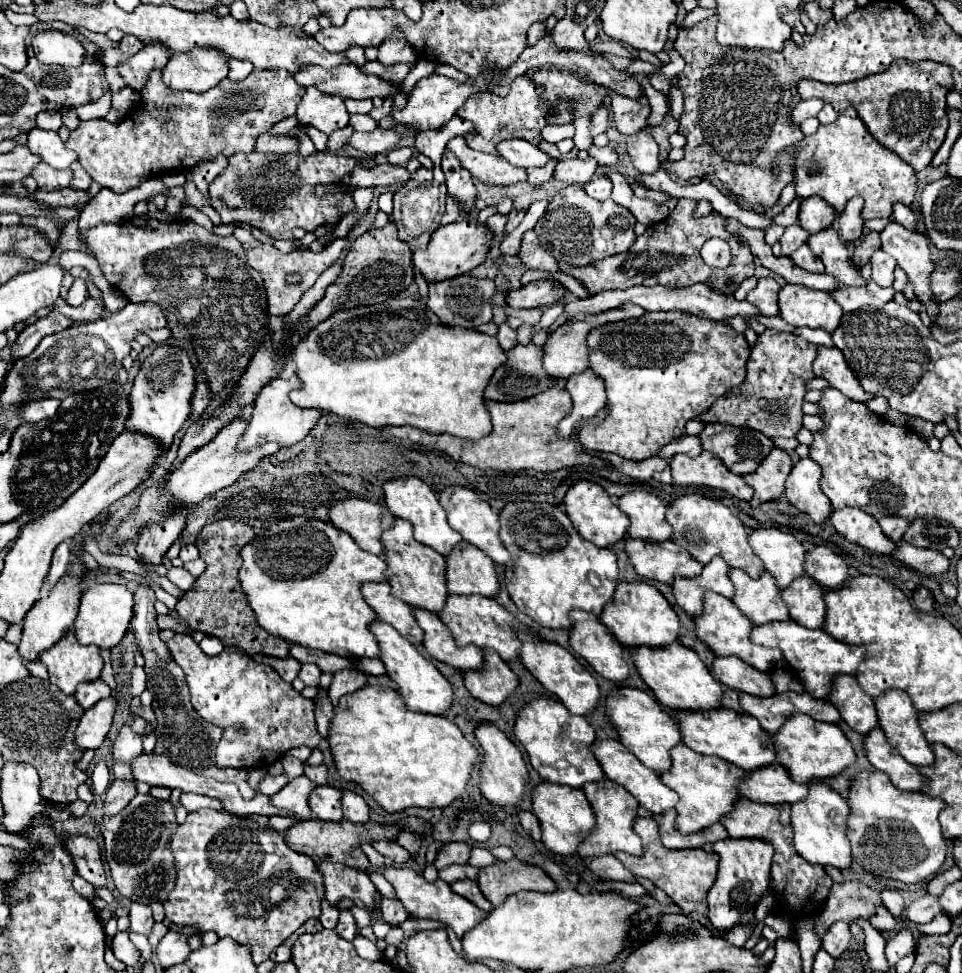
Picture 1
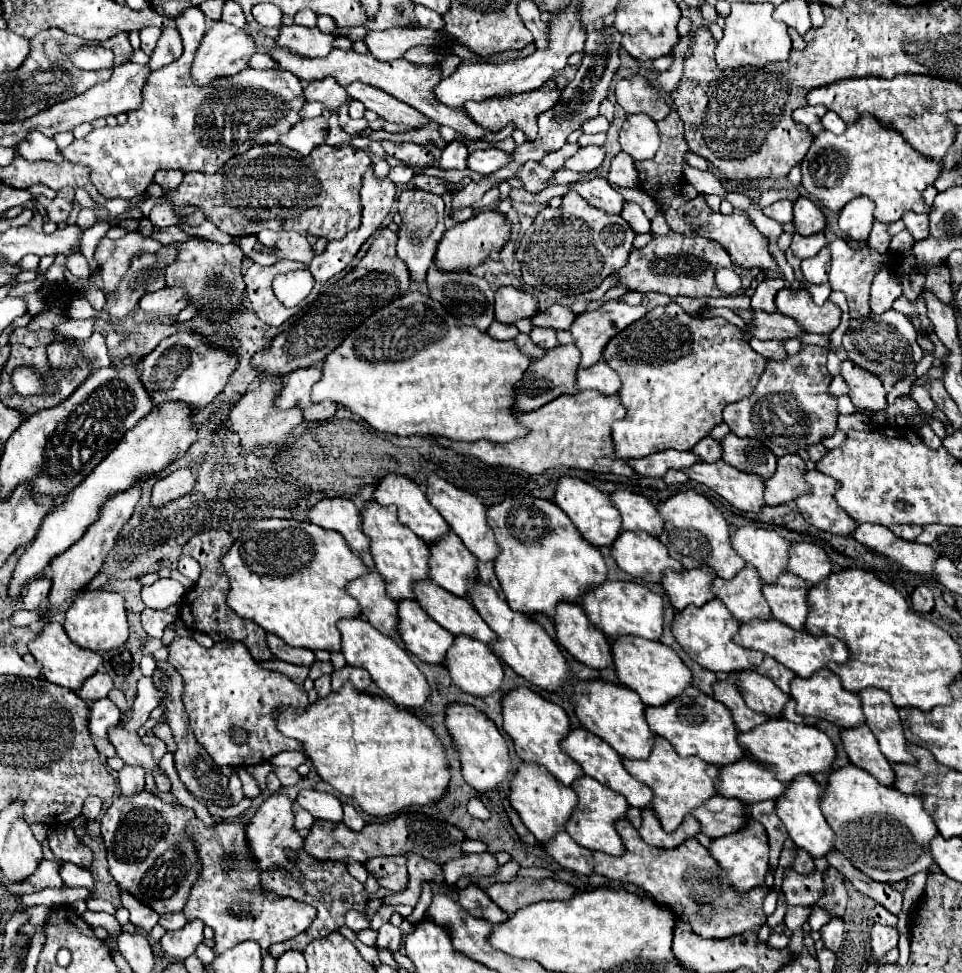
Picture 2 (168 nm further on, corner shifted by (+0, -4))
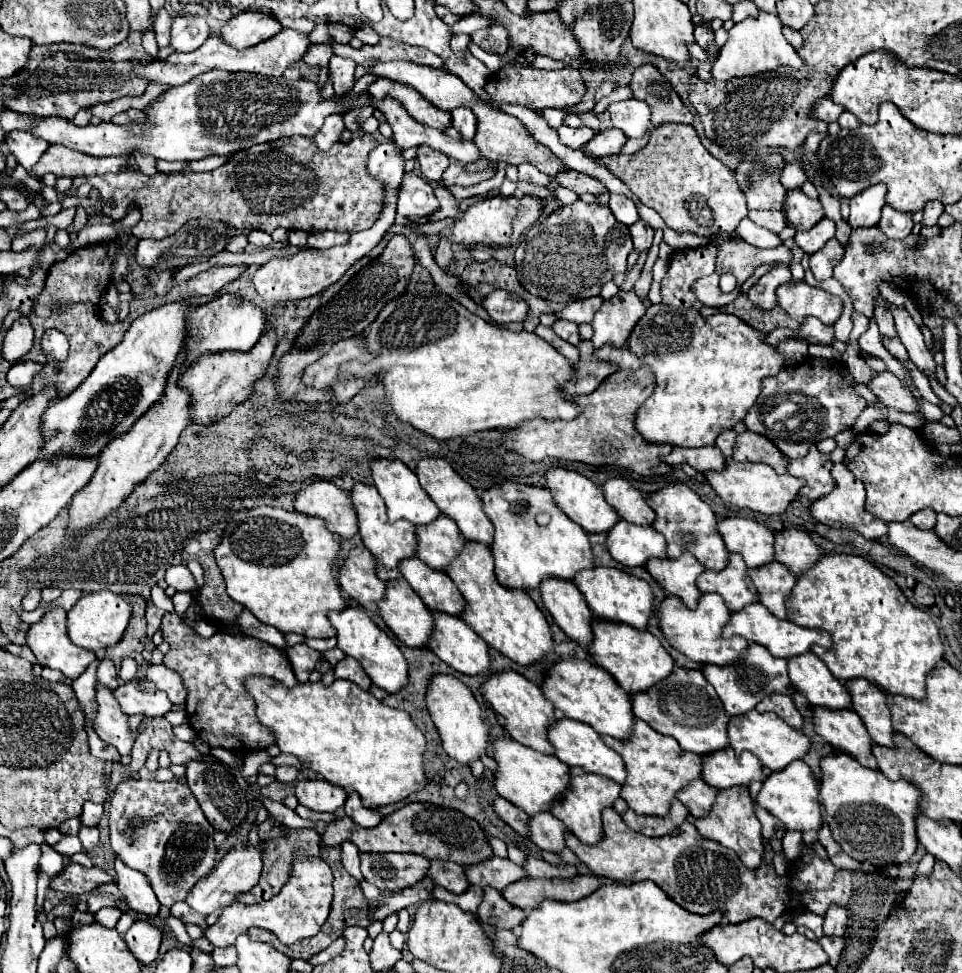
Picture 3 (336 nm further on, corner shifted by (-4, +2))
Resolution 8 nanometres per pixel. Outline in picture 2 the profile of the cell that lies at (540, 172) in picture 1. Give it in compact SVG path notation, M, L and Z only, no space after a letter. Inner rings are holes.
M567 143L565 147L561 147L561 149L553 151L553 153L547 153L547 155L543 157L541 165L545 165L547 169L557 171L557 169L563 167L563 163L565 163L573 153L577 153L577 149L579 149L579 143Z

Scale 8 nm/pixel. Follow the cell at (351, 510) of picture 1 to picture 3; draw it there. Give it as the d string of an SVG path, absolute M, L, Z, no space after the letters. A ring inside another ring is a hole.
M315 481L295 497L295 509L305 515L321 517L333 533L353 539L359 533L357 513L347 491L331 481Z

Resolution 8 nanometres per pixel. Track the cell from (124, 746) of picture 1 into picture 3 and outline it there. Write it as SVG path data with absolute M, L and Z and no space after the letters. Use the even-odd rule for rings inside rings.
M151 665L147 669L147 679L155 683L159 691L165 691L167 697L173 701L173 705L183 705L185 703L185 687L181 683L181 677L175 671L169 671L165 665Z

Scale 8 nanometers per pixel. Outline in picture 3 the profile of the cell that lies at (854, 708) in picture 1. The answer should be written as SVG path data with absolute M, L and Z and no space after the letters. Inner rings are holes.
M805 653L791 659L789 679L793 689L803 693L813 707L827 707L833 711L851 709L851 697L845 683L835 679L815 653Z

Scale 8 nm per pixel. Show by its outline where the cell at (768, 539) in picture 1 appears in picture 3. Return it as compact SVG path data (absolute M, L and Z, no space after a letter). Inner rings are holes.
M727 517L717 527L729 551L743 555L749 569L775 561L775 533L769 527L743 517Z

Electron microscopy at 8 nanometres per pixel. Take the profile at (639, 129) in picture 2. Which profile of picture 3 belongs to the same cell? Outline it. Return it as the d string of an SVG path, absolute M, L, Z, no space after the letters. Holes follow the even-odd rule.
M637 99L617 101L611 103L607 111L611 113L613 125L621 129L627 137L641 139L651 129L651 109L645 101L637 101Z

